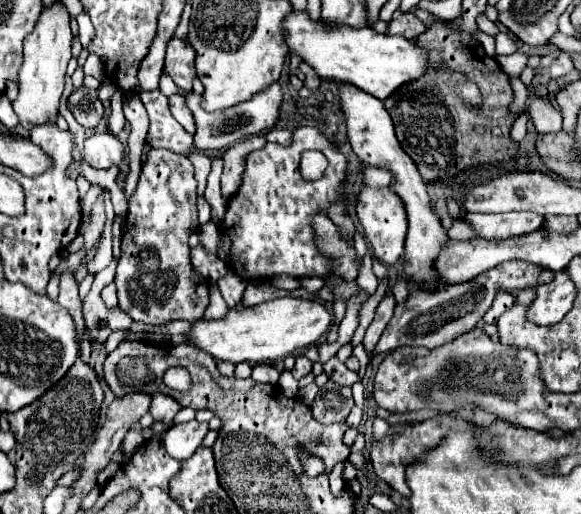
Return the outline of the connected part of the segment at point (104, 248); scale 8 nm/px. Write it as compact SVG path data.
M108 191L107 193L105 193L105 197L103 197L103 201L106 212L106 222L102 235L103 238L95 258L90 264L88 264L88 273L93 275L96 275L101 270L106 268L113 260L111 229L115 218L115 212L114 212L113 204L111 202L110 193Z

